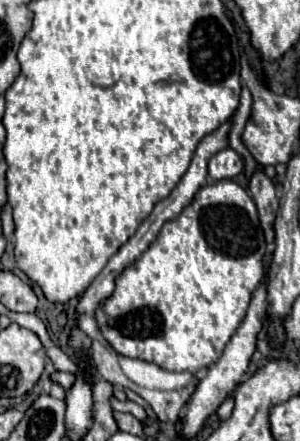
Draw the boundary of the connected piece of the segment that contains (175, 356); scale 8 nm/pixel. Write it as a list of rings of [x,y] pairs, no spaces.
[[[232,180],[204,186],[196,192],[192,204],[160,230],[142,258],[118,276],[114,294],[96,312],[100,332],[122,356],[146,360],[164,370],[196,374],[222,356],[226,344],[244,320],[252,294],[264,278],[264,254],[264,232],[256,204],[248,192]]]

